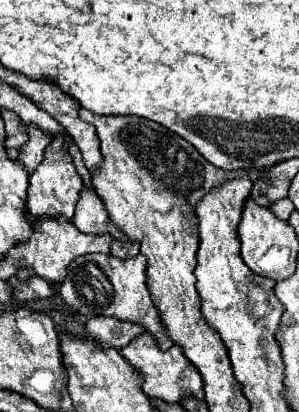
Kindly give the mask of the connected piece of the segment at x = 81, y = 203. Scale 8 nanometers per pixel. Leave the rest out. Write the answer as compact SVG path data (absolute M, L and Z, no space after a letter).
M90 188L82 190L82 196L76 204L76 214L74 214L74 226L86 234L110 234L112 238L120 240L122 244L128 240L110 220L102 200L98 198L96 192Z

